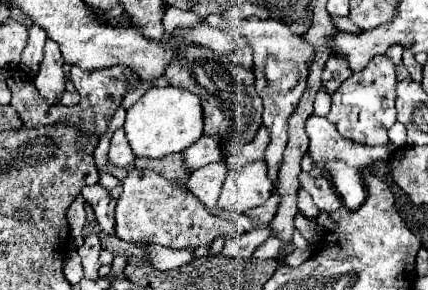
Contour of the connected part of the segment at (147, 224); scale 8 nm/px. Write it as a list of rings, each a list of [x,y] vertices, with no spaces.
[[[135,168],[123,180],[123,194],[115,206],[115,234],[125,242],[161,244],[175,250],[197,250],[217,237],[227,238],[234,233],[235,227],[231,221],[214,216],[187,188],[171,184],[151,170]]]

